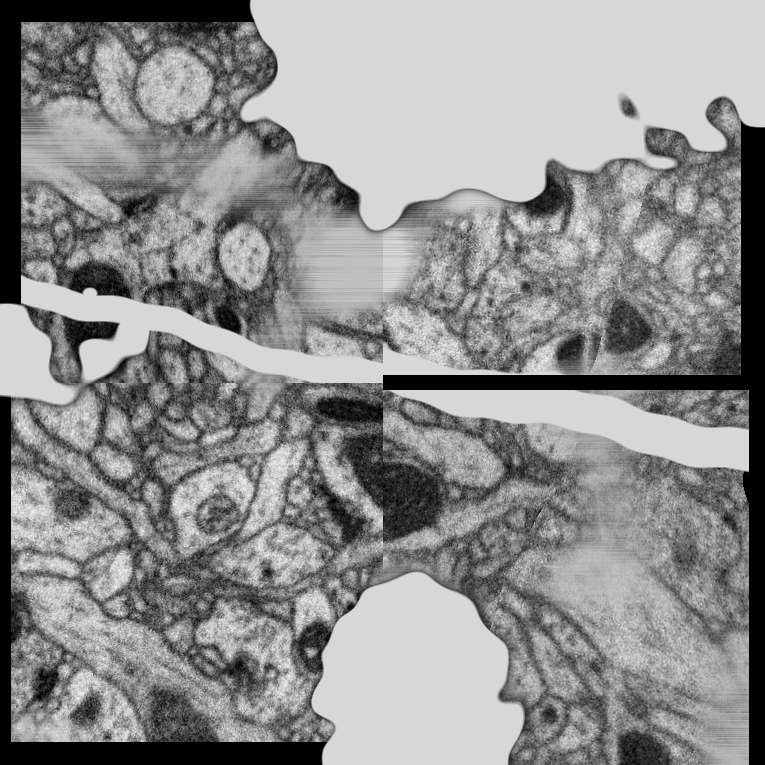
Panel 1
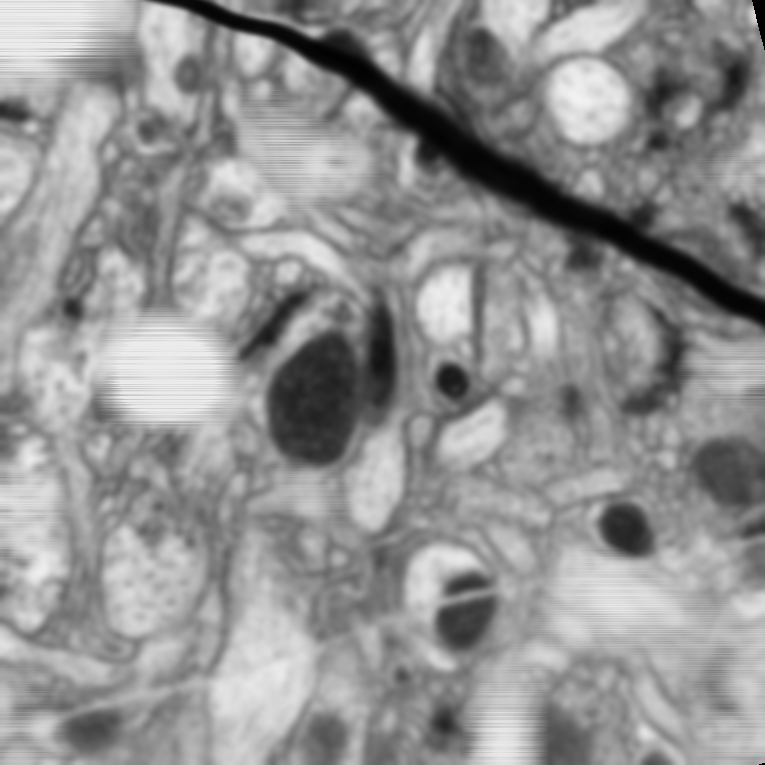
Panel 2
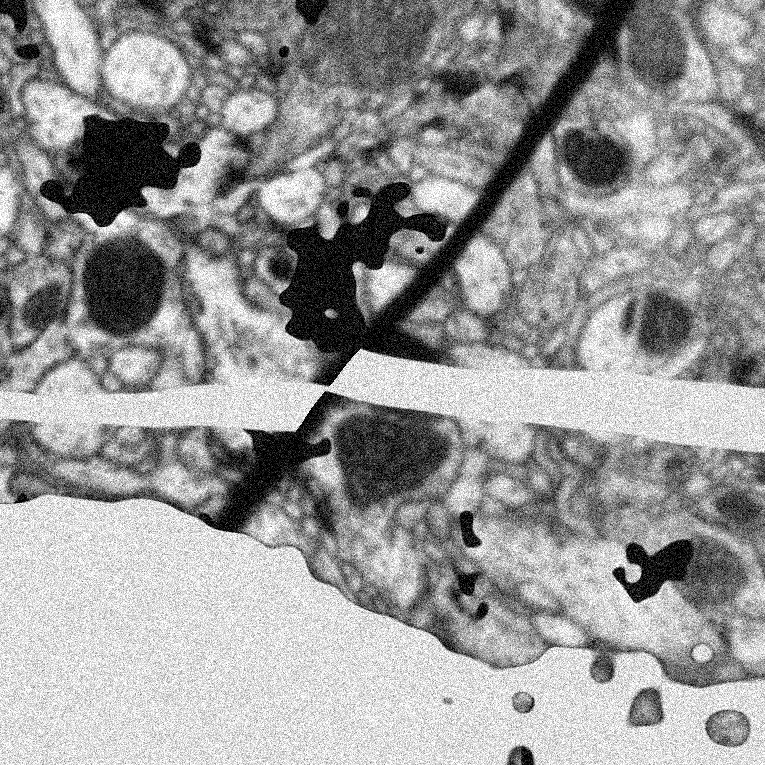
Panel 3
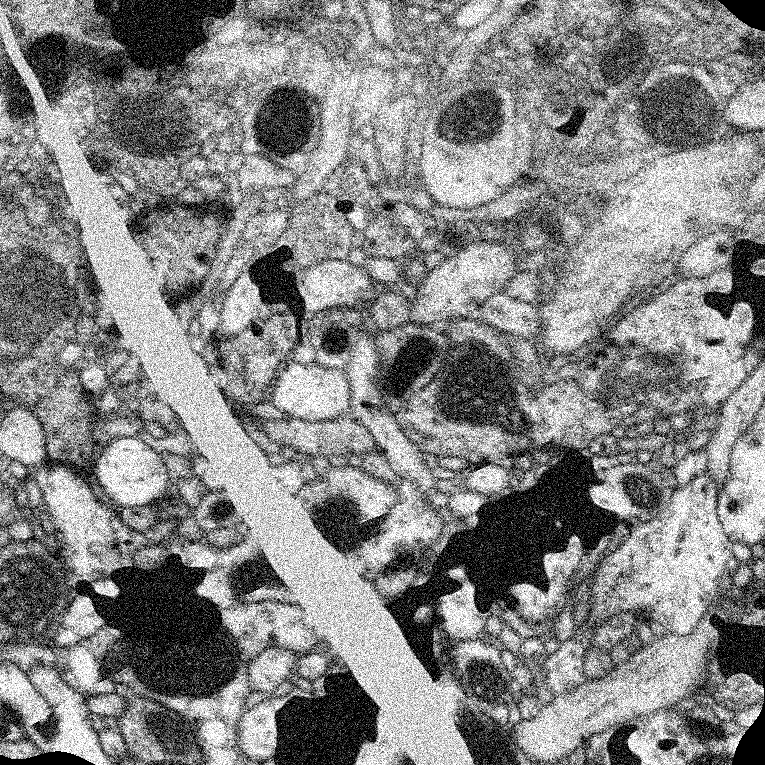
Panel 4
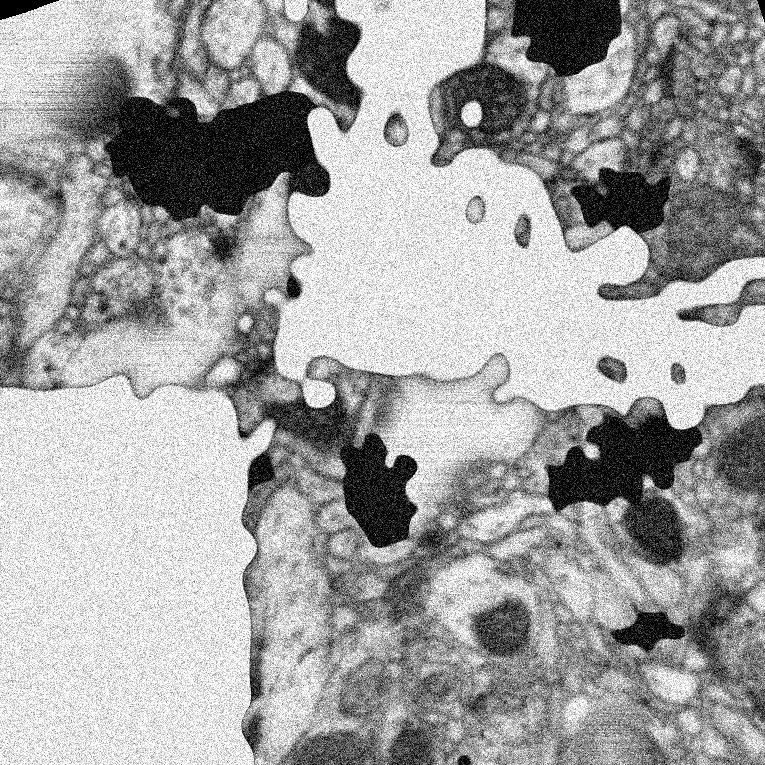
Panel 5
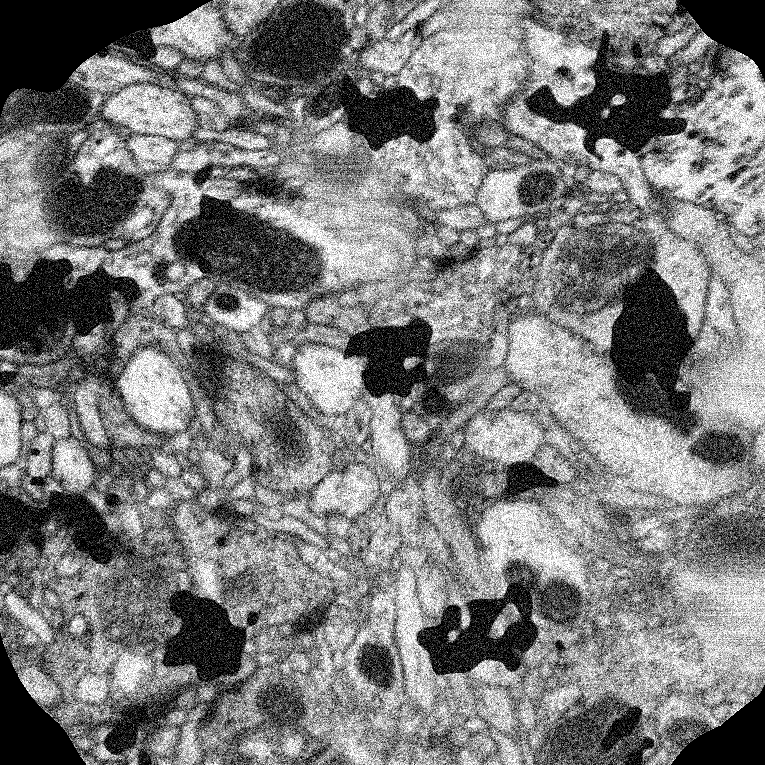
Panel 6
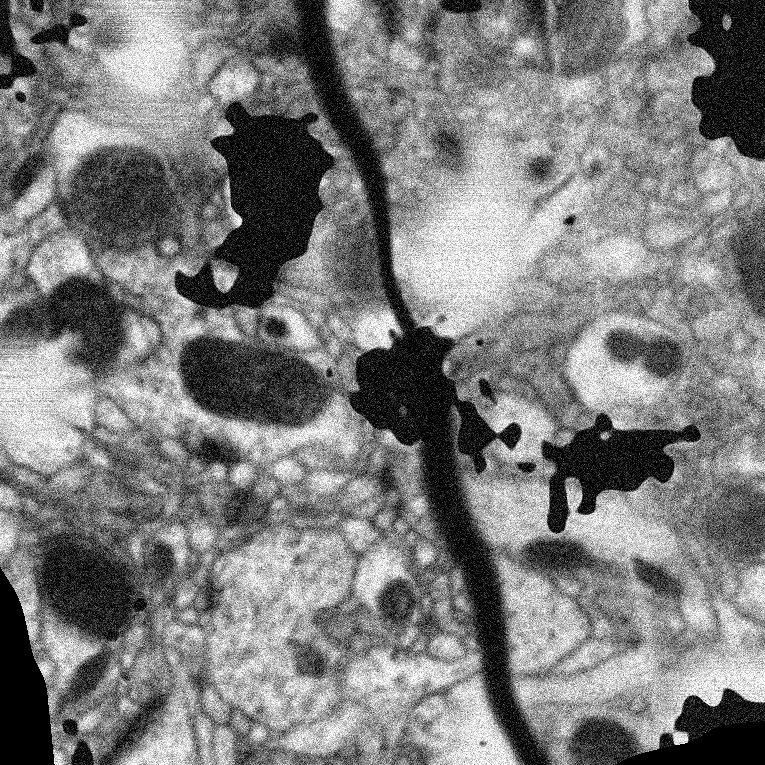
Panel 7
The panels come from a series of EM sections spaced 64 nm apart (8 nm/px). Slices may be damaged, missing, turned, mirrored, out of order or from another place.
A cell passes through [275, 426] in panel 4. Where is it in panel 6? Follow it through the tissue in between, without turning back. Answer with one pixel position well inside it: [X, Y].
[312, 333]

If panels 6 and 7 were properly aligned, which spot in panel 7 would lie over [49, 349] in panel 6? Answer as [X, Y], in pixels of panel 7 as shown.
[159, 168]

